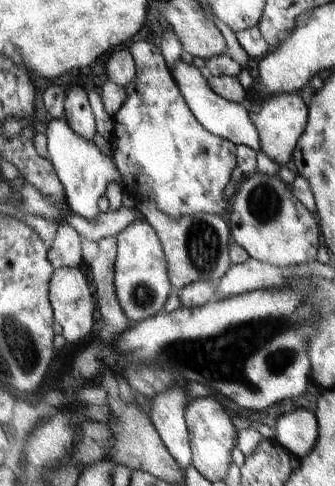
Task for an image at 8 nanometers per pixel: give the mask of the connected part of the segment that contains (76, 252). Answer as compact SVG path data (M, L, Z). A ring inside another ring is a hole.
M68 224L58 225L56 238L48 249L47 257L54 269L79 267L83 263L80 235Z

